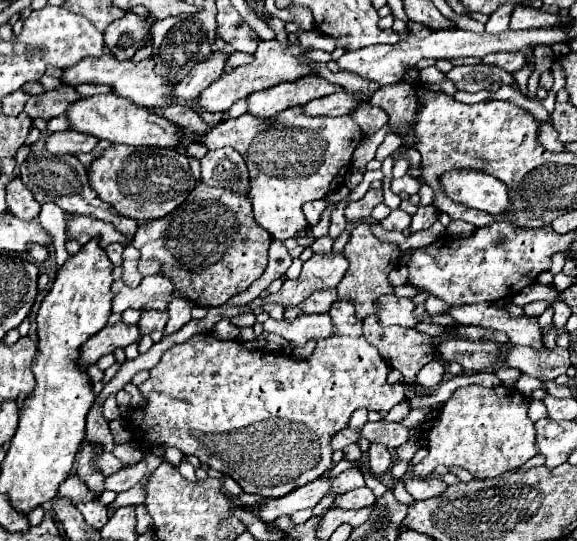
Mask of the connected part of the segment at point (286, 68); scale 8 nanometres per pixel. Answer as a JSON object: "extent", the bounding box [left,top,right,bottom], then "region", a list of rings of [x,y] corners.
{"extent":[197,39,313,112],"region":[[[276,39],[261,40],[258,44],[255,54],[253,54],[253,62],[245,64],[245,66],[237,66],[231,72],[223,72],[223,76],[219,76],[213,84],[209,84],[197,98],[197,104],[207,110],[207,112],[227,112],[237,100],[245,98],[247,94],[255,92],[255,90],[265,90],[271,86],[277,86],[281,82],[289,82],[289,80],[297,80],[305,74],[311,74],[313,70],[303,64],[301,60],[305,60],[303,56],[305,48],[299,44],[291,44],[289,48],[281,46]]]}

